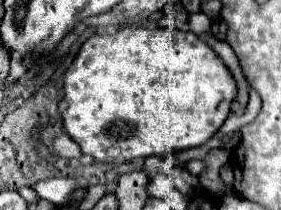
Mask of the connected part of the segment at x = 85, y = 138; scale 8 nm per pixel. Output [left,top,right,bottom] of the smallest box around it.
[61,27,237,163]

